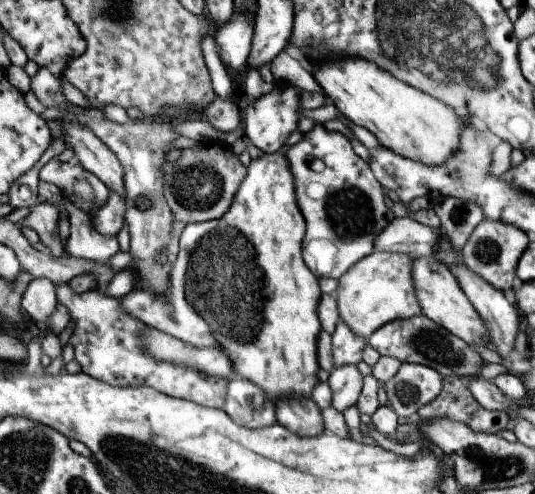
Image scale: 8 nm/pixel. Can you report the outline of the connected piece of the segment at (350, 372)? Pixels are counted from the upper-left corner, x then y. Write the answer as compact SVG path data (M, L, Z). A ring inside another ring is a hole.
M347 364L335 369L333 373L320 368L319 381L328 382L333 395L332 407L342 412L359 401L364 386L364 375L358 365Z

